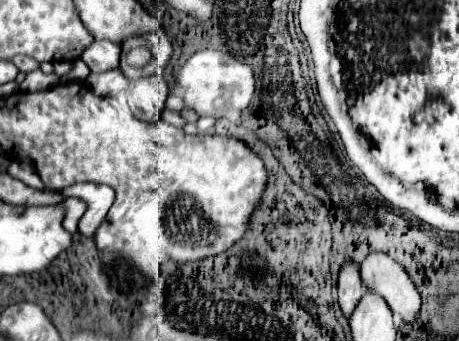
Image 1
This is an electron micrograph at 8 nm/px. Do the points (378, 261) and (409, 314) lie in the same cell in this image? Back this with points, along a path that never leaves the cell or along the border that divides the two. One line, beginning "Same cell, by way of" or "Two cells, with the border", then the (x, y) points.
Same cell, by way of (401, 286)

